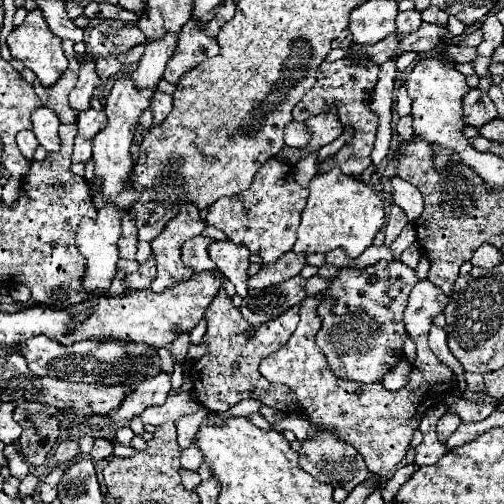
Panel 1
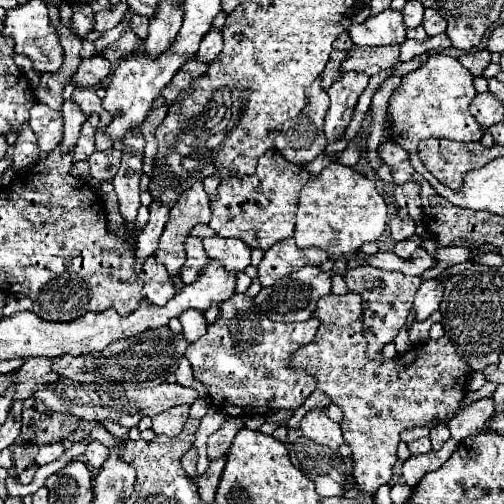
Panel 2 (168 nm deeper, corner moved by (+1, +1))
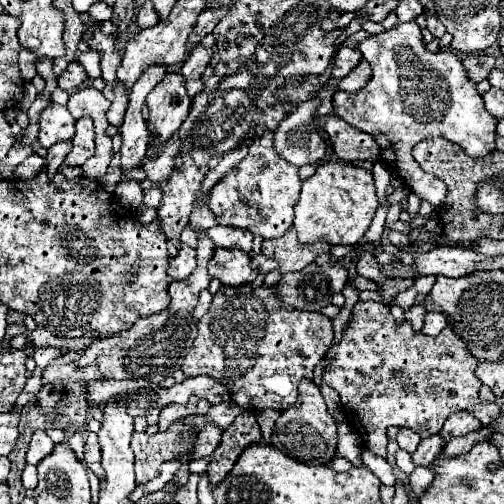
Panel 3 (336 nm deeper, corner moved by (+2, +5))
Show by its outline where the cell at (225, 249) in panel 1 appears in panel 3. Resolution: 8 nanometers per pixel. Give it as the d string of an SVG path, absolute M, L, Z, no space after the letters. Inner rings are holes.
M213 226L207 230L207 236L217 248L241 248L243 252L251 252L253 234L247 230L231 226Z

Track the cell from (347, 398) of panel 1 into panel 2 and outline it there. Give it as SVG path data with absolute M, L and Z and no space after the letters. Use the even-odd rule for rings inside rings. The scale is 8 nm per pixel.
M352 292L346 296L330 294L318 300L314 318L320 320L318 336L294 356L294 366L316 376L318 388L344 412L342 432L352 450L352 476L362 492L374 494L392 478L392 468L398 460L396 448L400 444L400 432L416 426L444 424L456 416L472 368L456 354L448 336L428 340L422 348L412 346L412 350L390 360L382 356L368 360L362 298Z

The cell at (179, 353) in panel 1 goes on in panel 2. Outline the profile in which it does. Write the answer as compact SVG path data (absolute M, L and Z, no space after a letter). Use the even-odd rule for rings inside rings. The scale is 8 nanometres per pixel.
M186 310L180 316L180 322L182 322L182 332L184 332L184 336L190 342L194 342L196 338L200 338L206 332L206 328L208 328L204 312L198 312L198 310Z

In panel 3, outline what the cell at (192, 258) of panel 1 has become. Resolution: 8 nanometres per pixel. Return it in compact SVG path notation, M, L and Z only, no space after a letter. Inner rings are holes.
M181 244L177 256L169 260L169 276L173 280L185 280L193 274L195 268L195 250L187 244Z

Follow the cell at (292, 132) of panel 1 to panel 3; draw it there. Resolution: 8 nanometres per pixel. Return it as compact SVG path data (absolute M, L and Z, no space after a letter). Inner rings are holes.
M321 98L301 102L293 114L289 114L275 130L275 150L281 158L293 166L315 164L325 156L325 138L319 130L315 110Z

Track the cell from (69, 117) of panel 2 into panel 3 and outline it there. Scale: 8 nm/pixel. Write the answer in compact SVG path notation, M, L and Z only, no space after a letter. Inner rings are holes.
M71 140L67 142L61 142L61 144L55 144L51 148L47 148L47 156L45 156L45 164L47 164L47 172L49 176L55 176L55 172L59 170L59 166L63 164L65 156L69 154L69 148L73 146Z

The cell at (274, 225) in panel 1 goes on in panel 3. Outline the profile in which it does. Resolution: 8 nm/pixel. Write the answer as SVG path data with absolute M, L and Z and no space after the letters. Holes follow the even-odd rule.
M269 130L263 132L261 138L253 140L249 154L241 164L207 192L207 206L215 214L217 224L243 228L261 238L279 238L289 226L293 226L293 204L299 190L299 168L293 168L293 164L277 156L277 150L273 148L273 132Z

